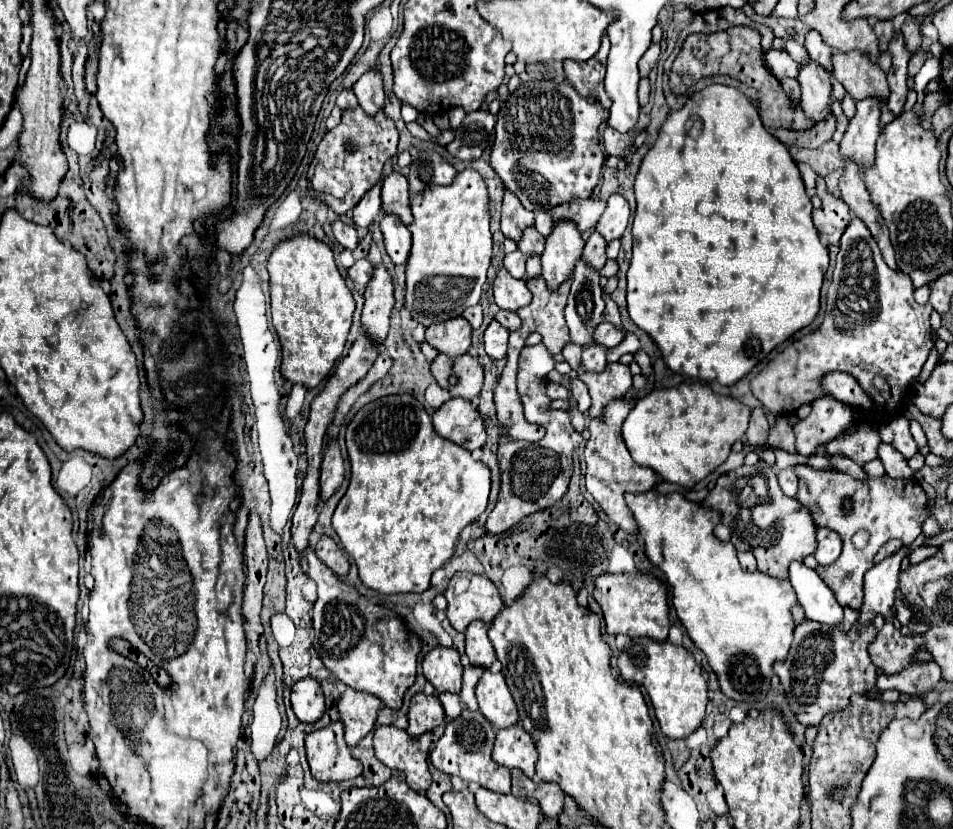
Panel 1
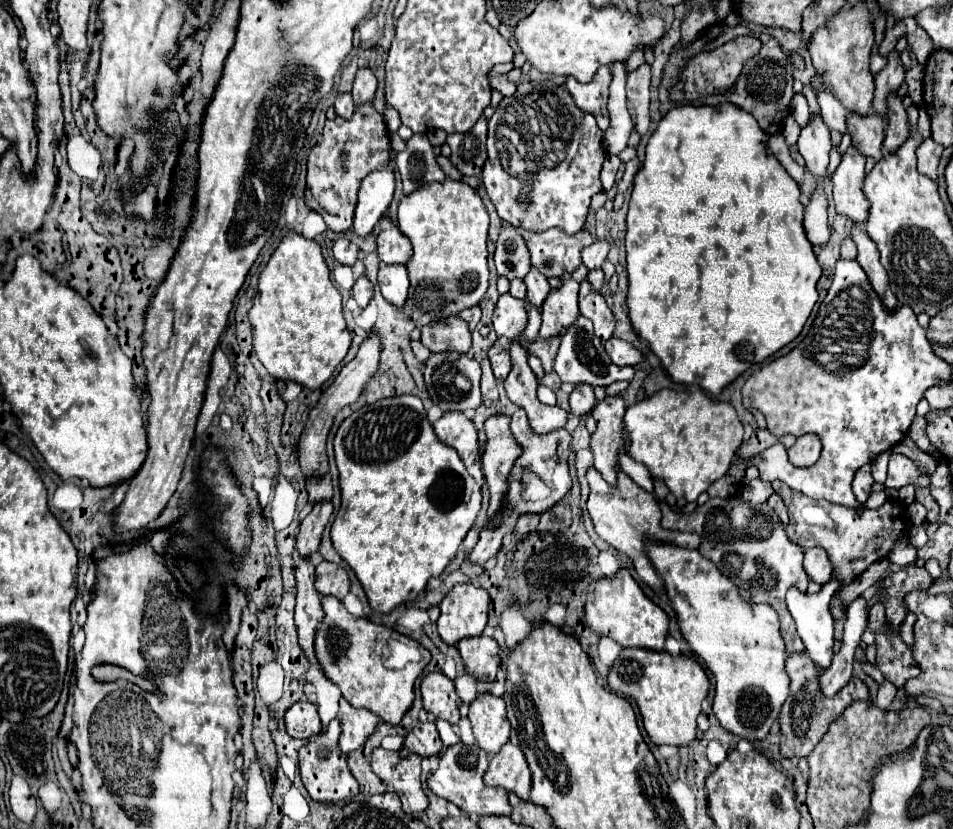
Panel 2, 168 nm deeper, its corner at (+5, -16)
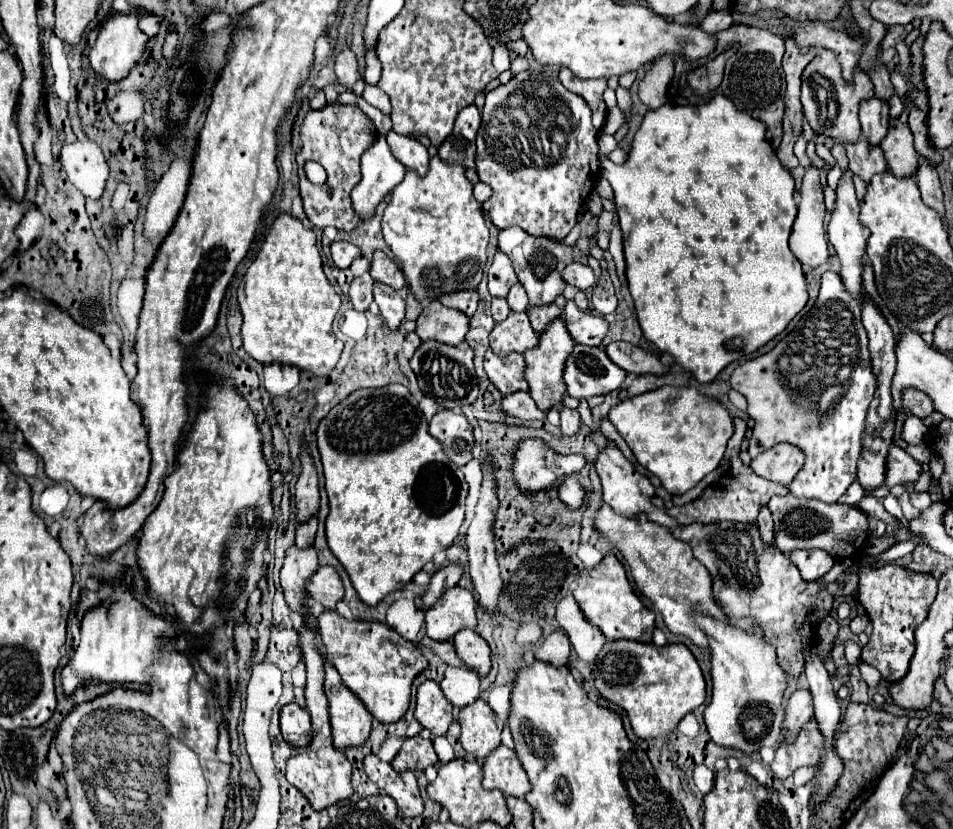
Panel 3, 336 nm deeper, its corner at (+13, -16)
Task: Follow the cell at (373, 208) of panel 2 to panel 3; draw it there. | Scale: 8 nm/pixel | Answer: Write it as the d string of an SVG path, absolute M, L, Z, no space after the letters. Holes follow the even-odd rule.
M377 138L361 156L361 174L361 182L351 192L351 200L357 216L369 220L379 202L403 180L405 168L391 154L385 138Z

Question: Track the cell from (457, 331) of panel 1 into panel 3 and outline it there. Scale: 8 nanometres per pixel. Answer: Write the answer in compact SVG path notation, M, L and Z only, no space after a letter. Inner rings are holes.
M431 302L421 316L417 318L417 336L427 340L437 340L449 346L457 346L465 340L469 330L469 318L453 308L443 306L441 302Z

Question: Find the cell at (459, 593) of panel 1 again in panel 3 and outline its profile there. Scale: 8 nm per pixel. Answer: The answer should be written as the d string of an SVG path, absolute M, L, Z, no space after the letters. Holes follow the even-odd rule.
M449 588L433 608L425 612L427 636L433 640L451 640L463 628L475 628L475 596L467 588Z

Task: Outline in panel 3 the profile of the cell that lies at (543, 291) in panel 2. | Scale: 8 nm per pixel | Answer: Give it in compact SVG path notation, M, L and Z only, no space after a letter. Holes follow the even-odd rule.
M545 304L545 308L527 308L525 312L527 312L527 316L533 324L533 330L537 334L543 332L545 324L549 324L553 318L557 318L561 314L561 310L555 304Z

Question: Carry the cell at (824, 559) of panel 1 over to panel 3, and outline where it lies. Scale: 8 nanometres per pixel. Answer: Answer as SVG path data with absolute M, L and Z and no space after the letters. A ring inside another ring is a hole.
M793 550L791 562L799 568L803 580L815 582L821 580L835 564L835 558L825 550Z

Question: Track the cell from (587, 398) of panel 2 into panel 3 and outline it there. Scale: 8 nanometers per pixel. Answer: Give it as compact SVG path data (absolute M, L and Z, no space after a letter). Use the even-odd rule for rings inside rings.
M567 406L561 408L561 430L563 430L563 436L575 434L577 428L579 428L579 422L581 422L581 418L579 418L579 412L575 408L567 408Z

